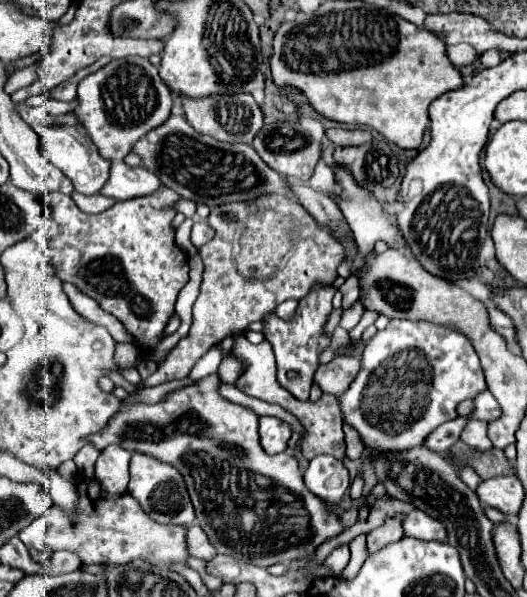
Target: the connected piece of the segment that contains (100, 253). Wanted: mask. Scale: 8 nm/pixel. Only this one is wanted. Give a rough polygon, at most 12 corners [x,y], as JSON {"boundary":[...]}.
{"boundary":[[168,187],[96,215],[44,201],[56,275],[142,351],[190,269]]}

